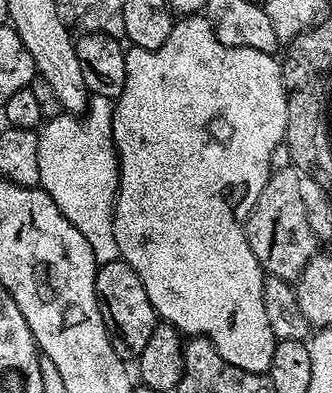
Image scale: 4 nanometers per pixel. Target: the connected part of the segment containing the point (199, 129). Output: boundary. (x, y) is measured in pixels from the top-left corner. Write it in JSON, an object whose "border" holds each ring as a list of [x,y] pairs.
{"border":[[[185,16],[174,25],[171,36],[159,49],[130,49],[125,55],[125,63],[127,64],[125,87],[120,98],[116,99],[113,123],[113,140],[120,161],[120,183],[113,211],[113,231],[121,249],[121,258],[127,264],[131,264],[135,272],[139,272],[139,280],[143,280],[143,288],[147,288],[147,296],[151,296],[151,304],[157,310],[158,319],[164,320],[182,335],[208,338],[228,362],[244,370],[264,374],[271,364],[275,339],[265,311],[263,296],[265,274],[249,247],[249,241],[245,236],[245,221],[269,182],[271,152],[275,144],[285,140],[289,94],[281,78],[281,62],[274,55],[259,52],[255,48],[225,46],[217,38],[217,31],[213,29],[208,17]]]}

